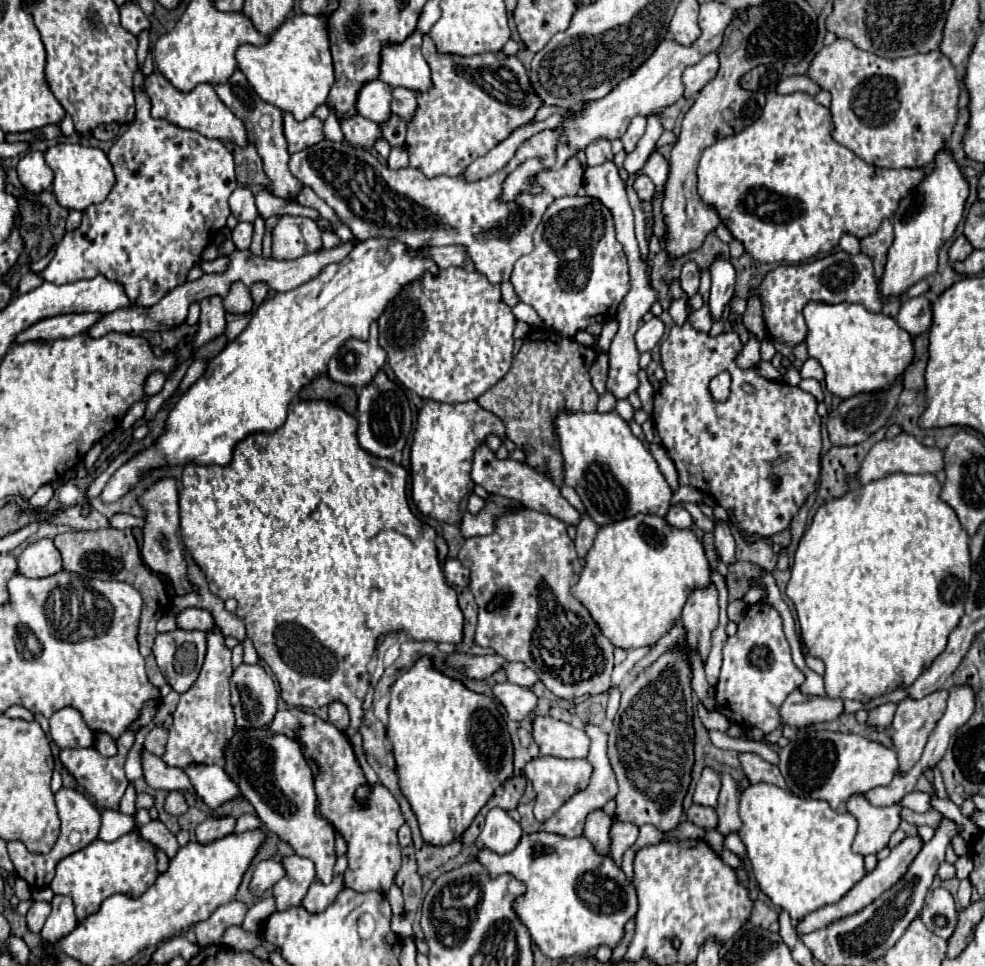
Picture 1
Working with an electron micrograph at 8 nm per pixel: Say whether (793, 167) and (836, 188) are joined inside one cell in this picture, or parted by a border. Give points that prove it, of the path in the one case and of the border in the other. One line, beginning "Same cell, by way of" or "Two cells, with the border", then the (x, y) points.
Same cell, by way of (814, 169)

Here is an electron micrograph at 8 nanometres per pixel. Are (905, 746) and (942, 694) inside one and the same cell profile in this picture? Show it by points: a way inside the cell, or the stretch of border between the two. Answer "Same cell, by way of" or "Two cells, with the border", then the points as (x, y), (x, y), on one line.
Same cell, by way of (916, 747)

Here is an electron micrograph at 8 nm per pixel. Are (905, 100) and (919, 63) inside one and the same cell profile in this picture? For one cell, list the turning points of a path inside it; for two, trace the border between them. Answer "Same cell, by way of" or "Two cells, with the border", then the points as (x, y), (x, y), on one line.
Same cell, by way of (920, 85)

